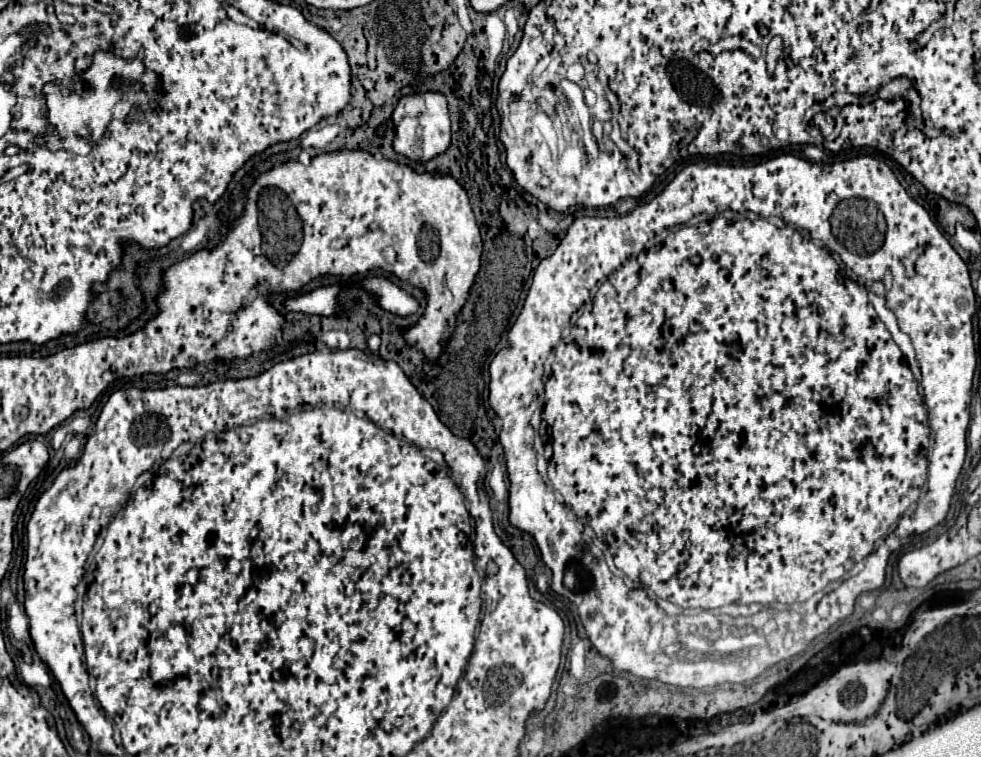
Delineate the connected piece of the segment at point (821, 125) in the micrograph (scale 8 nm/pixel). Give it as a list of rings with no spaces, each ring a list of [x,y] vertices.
[[[816,114],[812,120],[811,125],[816,126],[824,137],[830,135],[835,126],[834,120],[828,115]]]

